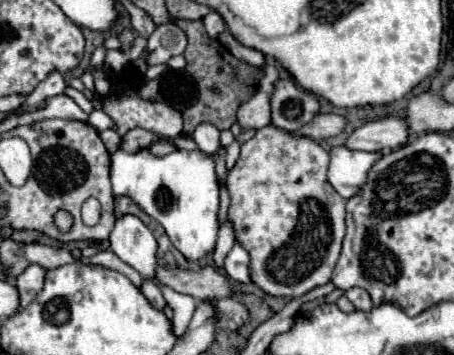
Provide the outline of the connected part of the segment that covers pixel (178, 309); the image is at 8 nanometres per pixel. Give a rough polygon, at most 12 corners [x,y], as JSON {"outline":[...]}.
{"outline":[[161,286],[171,306],[173,334],[181,336],[195,314],[197,300]]}

